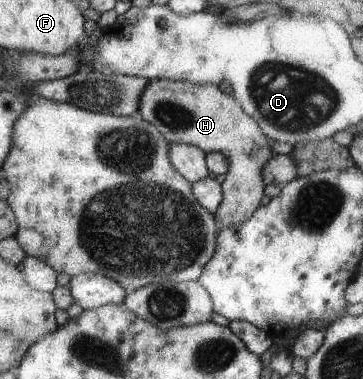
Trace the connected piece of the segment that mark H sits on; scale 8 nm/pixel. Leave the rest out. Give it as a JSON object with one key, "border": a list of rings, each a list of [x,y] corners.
{"border":[[[149,81],[140,96],[137,115],[154,124],[168,143],[187,143],[201,148],[203,152],[222,152],[228,158],[228,171],[222,182],[223,200],[213,216],[219,230],[235,227],[245,222],[260,207],[266,184],[262,179],[264,164],[274,155],[272,140],[259,128],[258,122],[249,116],[233,96],[223,93],[215,85],[196,85],[185,81]]]}

